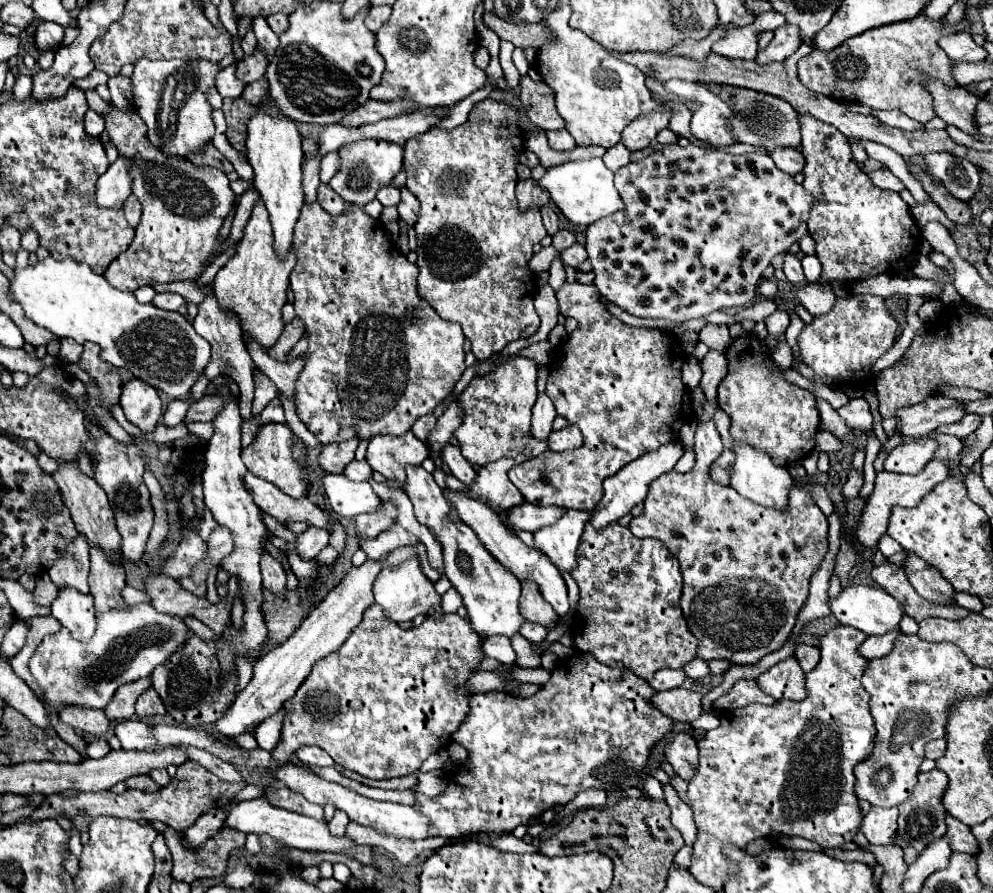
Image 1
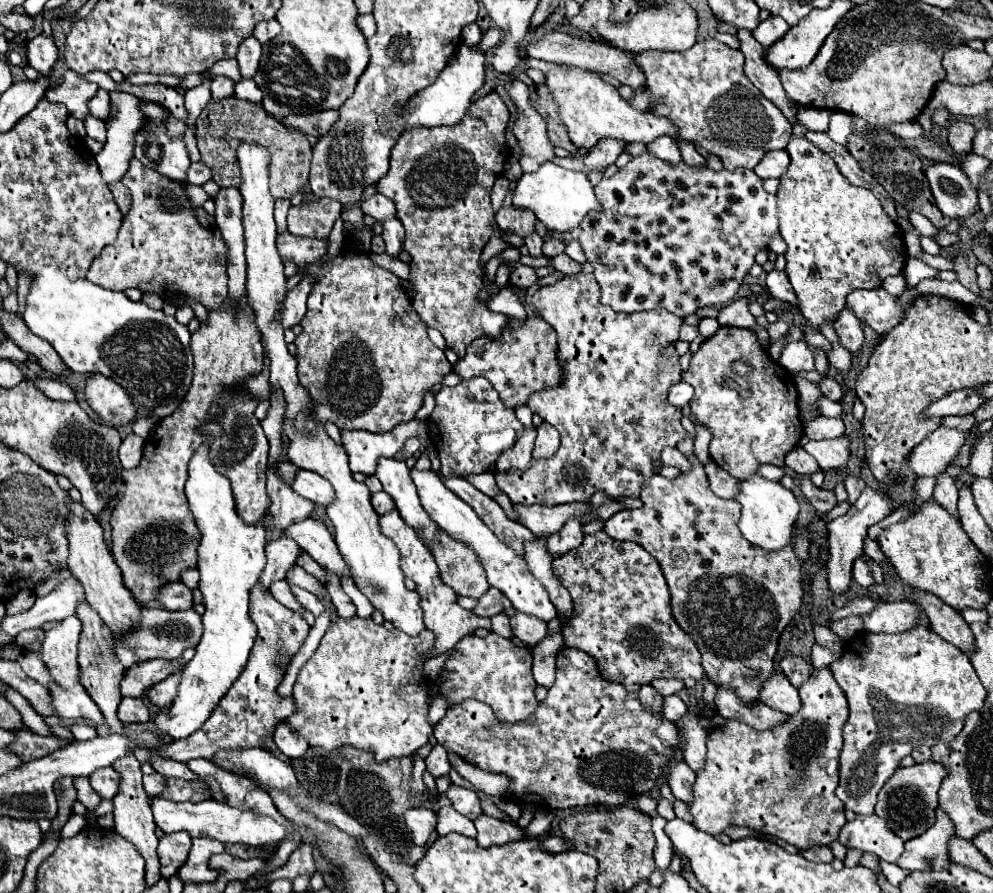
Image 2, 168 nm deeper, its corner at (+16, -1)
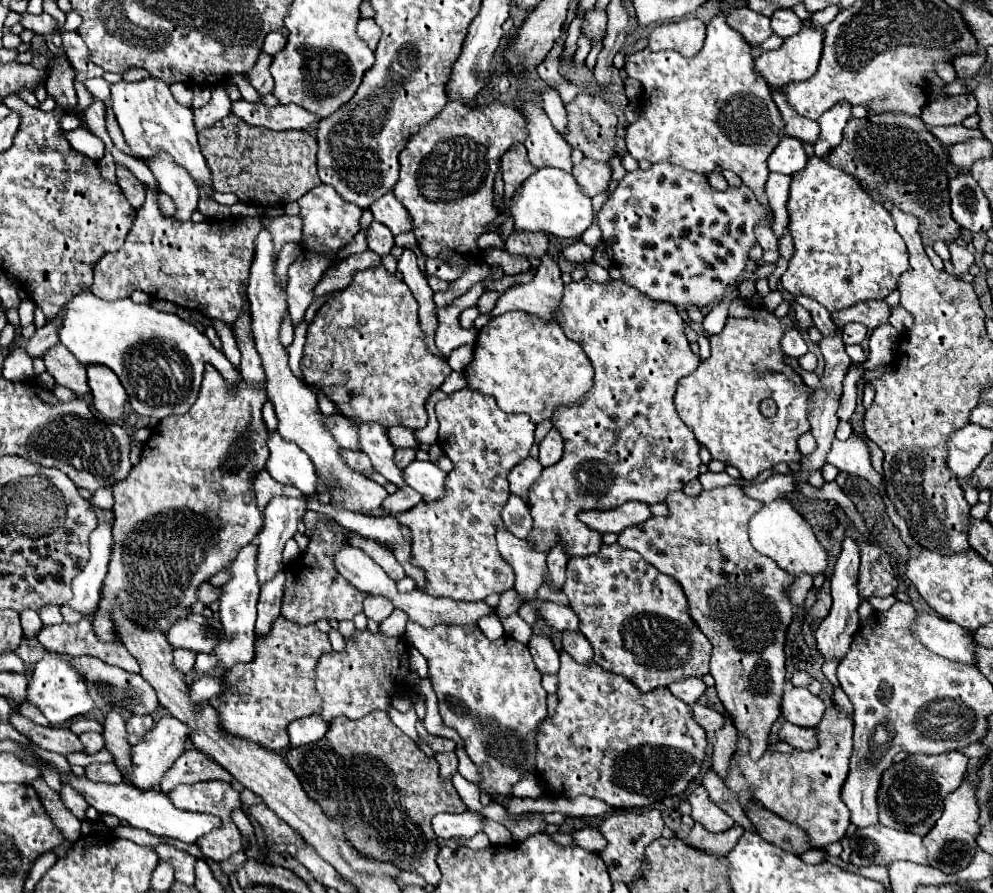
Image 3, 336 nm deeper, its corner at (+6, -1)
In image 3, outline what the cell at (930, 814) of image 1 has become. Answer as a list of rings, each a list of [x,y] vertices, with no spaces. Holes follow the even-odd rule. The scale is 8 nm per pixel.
[[[946,752],[938,756],[910,754],[902,762],[892,764],[884,770],[880,788],[878,788],[878,820],[884,826],[906,830],[918,836],[926,836],[936,824],[944,810],[944,798],[948,792],[954,792],[964,774],[968,772],[968,758],[962,752]]]

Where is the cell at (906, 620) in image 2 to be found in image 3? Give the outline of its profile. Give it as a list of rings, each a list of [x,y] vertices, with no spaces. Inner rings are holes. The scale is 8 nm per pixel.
[[[918,614],[914,634],[932,652],[960,664],[976,664],[976,642],[970,632],[936,614]]]

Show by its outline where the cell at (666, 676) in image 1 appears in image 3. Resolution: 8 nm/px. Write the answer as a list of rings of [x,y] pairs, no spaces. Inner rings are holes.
[[[686,678],[686,680],[680,680],[680,682],[674,682],[668,686],[670,692],[680,698],[682,702],[686,704],[694,704],[706,690],[706,684],[700,680],[700,678]]]

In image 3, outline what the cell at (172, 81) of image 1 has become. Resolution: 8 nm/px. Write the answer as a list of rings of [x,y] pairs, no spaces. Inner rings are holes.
[[[164,152],[150,160],[150,170],[154,172],[160,184],[160,190],[174,200],[176,206],[174,220],[178,222],[190,220],[198,204],[198,188],[194,180],[190,180],[190,174],[186,174],[184,168],[178,168],[174,160],[170,160],[170,156],[166,156]]]

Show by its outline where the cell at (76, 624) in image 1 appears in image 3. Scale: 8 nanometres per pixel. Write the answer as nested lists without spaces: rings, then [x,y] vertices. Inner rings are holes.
[[[46,654],[34,668],[32,674],[32,682],[28,684],[28,692],[26,692],[26,702],[30,702],[32,706],[36,706],[52,726],[62,724],[70,718],[76,718],[80,714],[88,714],[94,708],[94,700],[90,700],[88,696],[88,688],[86,682],[82,680],[82,674],[74,668],[70,668],[70,664],[66,662],[66,656],[62,654]]]

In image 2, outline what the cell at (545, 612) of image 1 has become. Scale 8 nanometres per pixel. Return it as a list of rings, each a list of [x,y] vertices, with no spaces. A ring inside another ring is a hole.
[[[516,610],[516,614],[510,616],[510,624],[514,636],[530,646],[536,646],[546,636],[546,622],[536,616],[528,616]]]

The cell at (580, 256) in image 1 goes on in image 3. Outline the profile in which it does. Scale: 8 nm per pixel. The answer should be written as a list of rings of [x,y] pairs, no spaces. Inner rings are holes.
[[[588,262],[586,270],[588,270],[588,278],[594,280],[594,282],[610,282],[612,280],[610,274],[608,274],[608,270],[602,268],[602,266],[598,266],[598,264],[594,264],[594,262]]]

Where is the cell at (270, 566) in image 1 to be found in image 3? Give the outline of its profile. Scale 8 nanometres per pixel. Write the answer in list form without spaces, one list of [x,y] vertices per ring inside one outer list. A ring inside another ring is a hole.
[[[278,618],[270,636],[258,640],[254,660],[250,664],[236,664],[226,672],[224,698],[214,698],[210,704],[218,708],[222,724],[228,732],[246,736],[264,748],[282,750],[290,744],[288,724],[322,710],[322,698],[314,686],[314,672],[320,656],[330,652],[334,650],[328,634],[320,632],[314,624],[298,628],[296,624]]]

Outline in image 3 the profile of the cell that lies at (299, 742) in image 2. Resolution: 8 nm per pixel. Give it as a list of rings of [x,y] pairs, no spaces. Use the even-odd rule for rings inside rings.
[[[306,716],[300,720],[294,720],[288,726],[290,732],[290,744],[302,746],[302,744],[314,744],[318,742],[328,730],[328,722],[322,720],[322,716]]]

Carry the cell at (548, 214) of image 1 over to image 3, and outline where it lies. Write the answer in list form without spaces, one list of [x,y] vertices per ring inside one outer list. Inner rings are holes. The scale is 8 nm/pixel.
[[[546,254],[542,256],[542,266],[538,268],[538,274],[532,278],[532,282],[508,288],[508,292],[498,298],[491,316],[496,318],[512,310],[522,310],[540,318],[542,322],[556,322],[554,312],[560,308],[562,294],[564,282],[560,278],[560,268],[550,258],[550,254]]]

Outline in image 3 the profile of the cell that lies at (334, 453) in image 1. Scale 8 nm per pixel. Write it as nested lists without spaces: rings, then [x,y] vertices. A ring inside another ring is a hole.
[[[266,470],[258,472],[254,478],[254,494],[256,494],[256,504],[260,510],[266,508],[266,504],[274,498],[274,496],[287,496],[292,498],[302,497],[302,493],[293,486],[284,486],[278,484],[274,478],[270,478],[270,474]]]

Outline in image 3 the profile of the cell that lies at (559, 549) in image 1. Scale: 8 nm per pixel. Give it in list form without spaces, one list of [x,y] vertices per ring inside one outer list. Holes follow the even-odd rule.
[[[566,632],[564,640],[562,640],[562,650],[568,652],[582,666],[588,666],[592,662],[592,658],[594,658],[594,650],[592,650],[590,642],[580,632],[574,632],[574,634]]]

